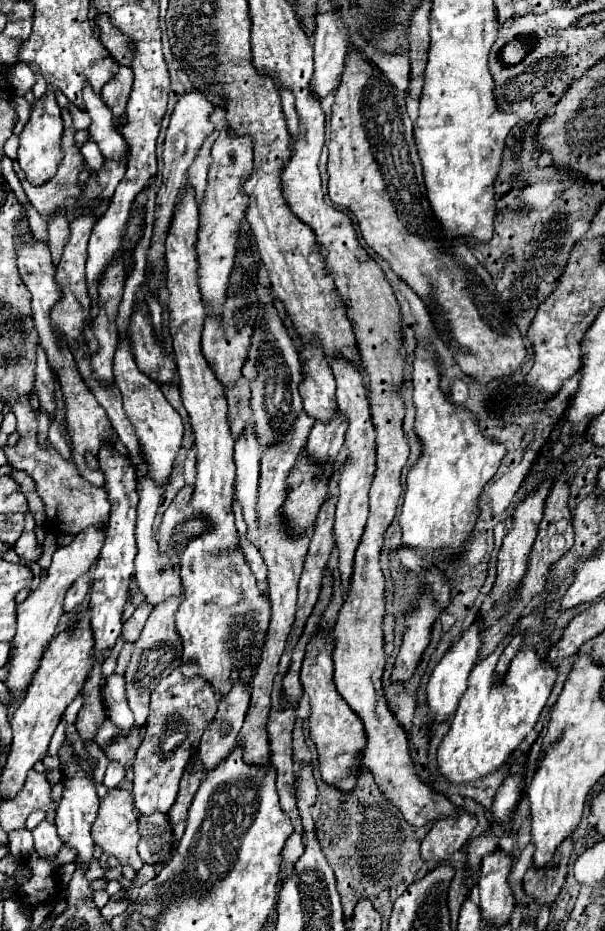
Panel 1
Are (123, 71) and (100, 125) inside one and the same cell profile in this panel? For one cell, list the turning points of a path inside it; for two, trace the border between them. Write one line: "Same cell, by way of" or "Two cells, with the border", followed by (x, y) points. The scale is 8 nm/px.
Two cells, with the border (100, 91), (103, 100), (105, 100), (107, 106), (110, 106), (111, 110), (113, 111), (115, 126), (119, 127)

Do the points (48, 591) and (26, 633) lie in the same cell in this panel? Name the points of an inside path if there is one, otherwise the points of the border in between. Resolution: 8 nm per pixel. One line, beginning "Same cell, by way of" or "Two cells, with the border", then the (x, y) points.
Same cell, by way of (42, 613)

